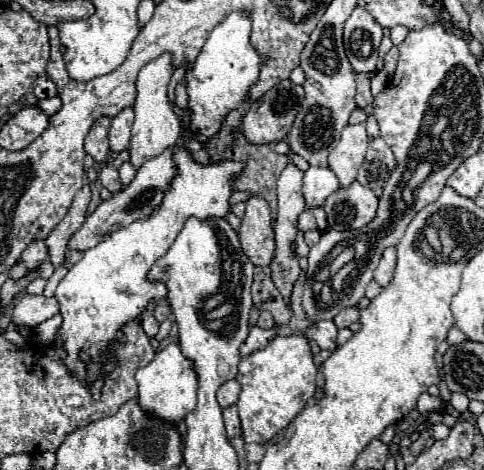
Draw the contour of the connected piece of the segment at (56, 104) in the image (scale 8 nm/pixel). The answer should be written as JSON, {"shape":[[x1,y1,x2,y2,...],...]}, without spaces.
{"shape":[[60,97,39,100,38,107,40,107,46,115,52,116,59,111,60,107,62,107,62,101,60,101]]}

